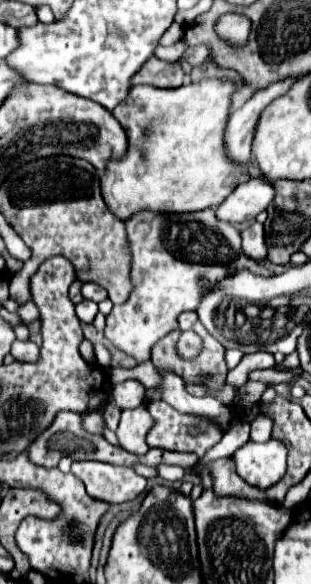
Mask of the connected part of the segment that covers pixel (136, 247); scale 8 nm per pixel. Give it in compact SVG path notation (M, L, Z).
M213 209L181 215L157 215L141 211L125 221L127 237L131 243L131 279L135 291L123 305L115 305L107 315L105 339L133 357L137 363L151 359L153 345L177 327L177 317L183 311L195 311L199 305L201 283L215 281L247 267L259 275L273 275L257 261L239 251L241 237L231 223L219 223Z

